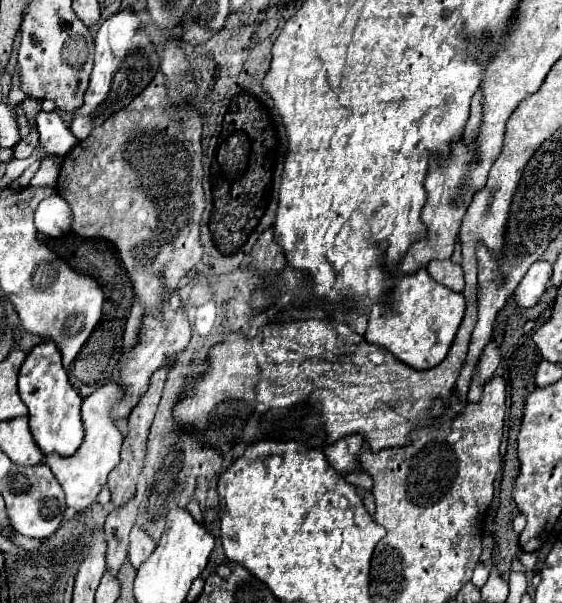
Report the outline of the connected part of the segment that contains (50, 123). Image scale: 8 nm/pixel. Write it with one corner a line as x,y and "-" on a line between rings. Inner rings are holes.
38,111
36,121
38,121
38,129
42,129
40,143
46,153
58,153
58,151
70,153
70,149
78,143
78,139
70,133
70,127
62,121
58,113

